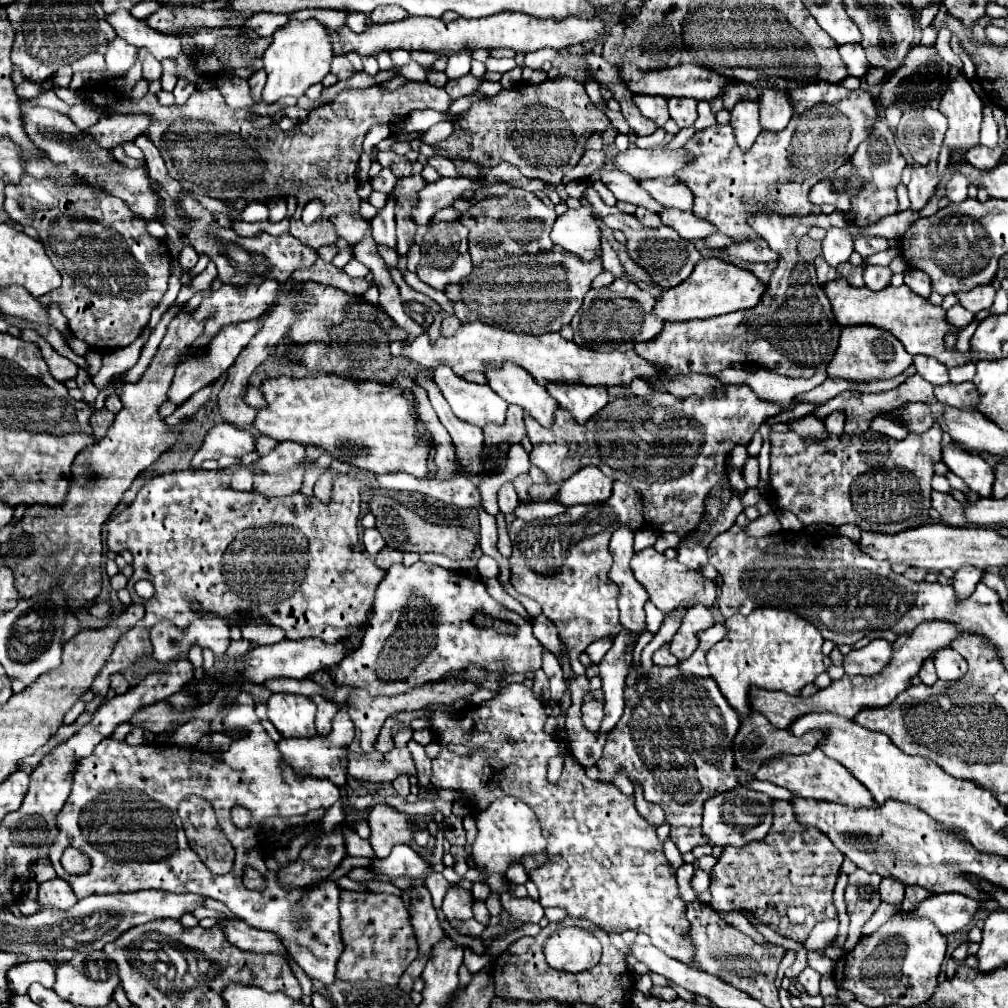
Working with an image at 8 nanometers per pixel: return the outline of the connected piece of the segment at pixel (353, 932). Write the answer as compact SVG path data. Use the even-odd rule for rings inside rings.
M340 890L340 930L344 952L336 962L336 980L378 980L398 984L408 964L418 956L418 942L400 896Z

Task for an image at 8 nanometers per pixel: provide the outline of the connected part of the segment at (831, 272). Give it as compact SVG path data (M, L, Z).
M818 256L818 258L816 258L814 268L816 268L816 276L818 276L818 282L820 282L820 284L826 284L826 282L838 278L836 268L832 268L832 266L824 260L824 256Z

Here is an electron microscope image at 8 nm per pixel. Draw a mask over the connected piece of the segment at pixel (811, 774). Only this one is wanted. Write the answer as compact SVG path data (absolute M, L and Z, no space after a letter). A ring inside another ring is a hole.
M814 750L814 752L802 754L802 756L794 756L794 754L776 756L774 760L764 764L756 772L756 778L768 780L776 786L784 786L794 796L802 796L802 798L840 802L840 804L848 804L848 806L854 806L854 808L874 806L874 800L872 800L872 794L868 792L868 788L864 788L864 784L860 784L840 762L830 760L822 750Z

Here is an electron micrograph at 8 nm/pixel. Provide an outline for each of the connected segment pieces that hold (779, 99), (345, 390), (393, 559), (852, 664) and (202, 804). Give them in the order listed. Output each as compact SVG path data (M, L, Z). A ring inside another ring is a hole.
M766 88L760 94L760 124L762 130L782 130L788 126L794 114L794 102L788 92L778 88Z
M318 374L318 376L306 376L306 378L290 378L290 376L270 378L262 382L260 390L268 406L256 412L256 420L252 422L252 428L262 436L268 436L276 442L292 440L304 446L318 446L330 452L334 458L346 460L348 464L368 470L372 474L406 472L420 478L428 472L426 458L428 458L430 444L426 438L422 438L416 432L414 414L412 414L414 404L408 402L398 388L388 388L372 380L356 382L336 374Z
M386 547L376 554L375 564L382 570L388 570L392 564L401 563L402 556L404 556L402 552Z
M876 638L860 650L852 650L844 656L844 670L848 676L872 676L880 674L892 660L892 644L888 640Z
M186 796L178 806L186 838L200 860L214 872L226 874L234 862L234 848L218 826L212 806L202 796Z

